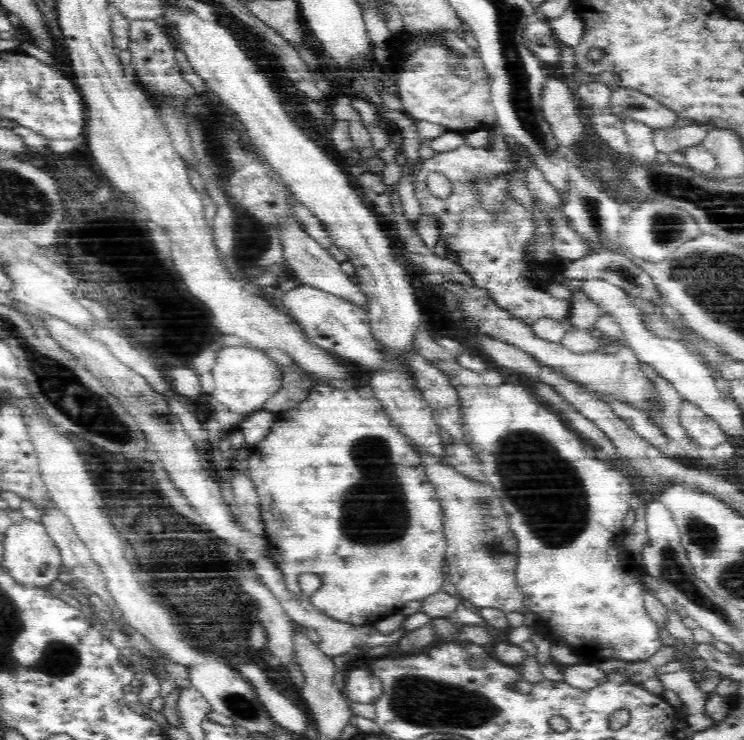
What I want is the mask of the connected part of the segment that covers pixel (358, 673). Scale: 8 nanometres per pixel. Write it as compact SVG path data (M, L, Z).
M365 667L348 670L344 674L345 694L348 701L356 703L372 703L382 691L382 684Z

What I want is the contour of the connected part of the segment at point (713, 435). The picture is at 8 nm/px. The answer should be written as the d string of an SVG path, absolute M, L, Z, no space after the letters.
M684 399L679 410L679 418L683 428L689 431L702 447L713 448L728 439L720 425L691 401Z

